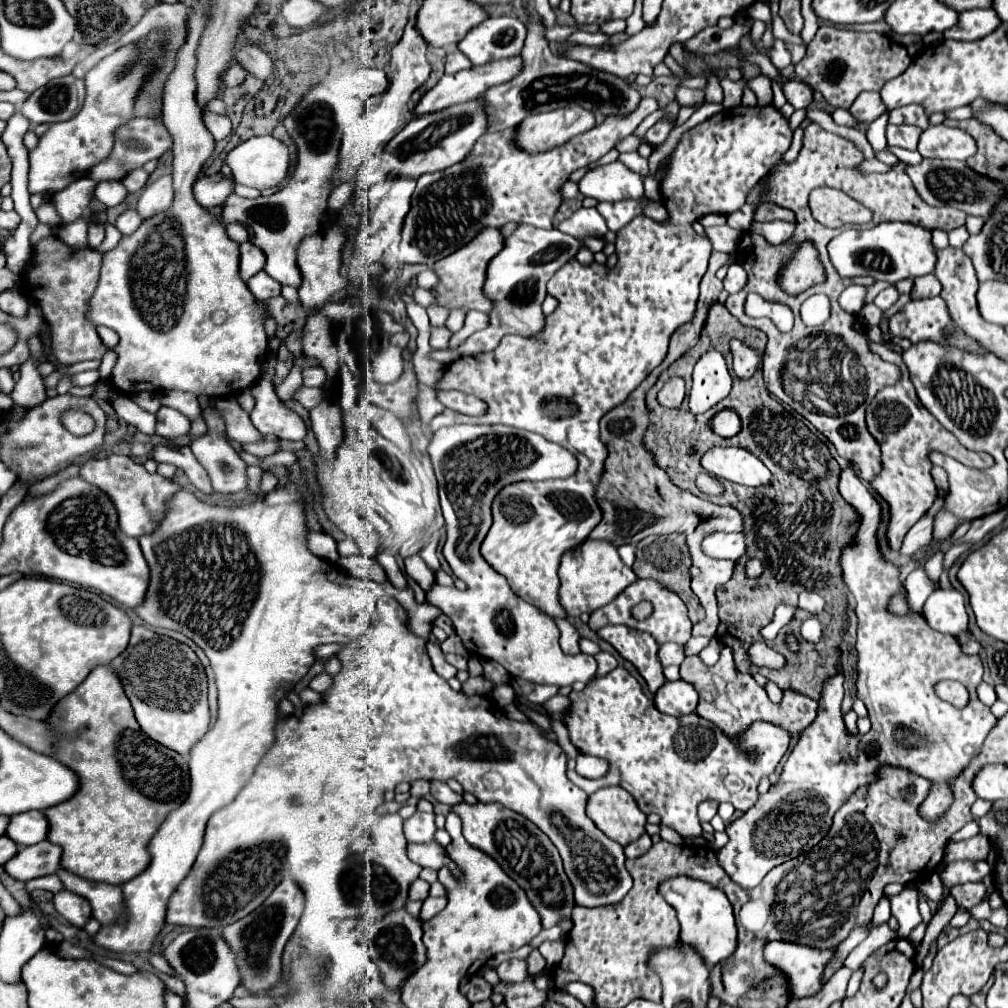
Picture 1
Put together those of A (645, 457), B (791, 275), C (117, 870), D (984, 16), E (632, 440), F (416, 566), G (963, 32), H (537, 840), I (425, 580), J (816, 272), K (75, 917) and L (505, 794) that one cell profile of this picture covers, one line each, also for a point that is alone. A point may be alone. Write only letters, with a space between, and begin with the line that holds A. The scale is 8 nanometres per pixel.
A E
B J
C
D G
F I
H
K
L

